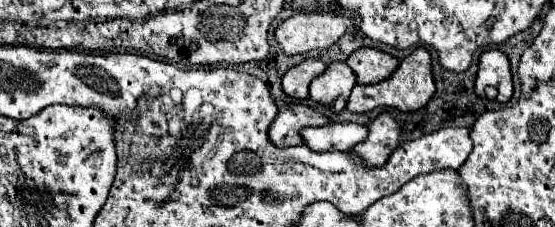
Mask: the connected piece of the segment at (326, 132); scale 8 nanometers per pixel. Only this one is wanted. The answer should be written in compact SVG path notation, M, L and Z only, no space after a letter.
M352 122L344 124L326 124L318 128L304 128L302 138L308 148L314 148L316 152L328 152L328 150L352 150L356 144L364 142L368 136L368 128Z

